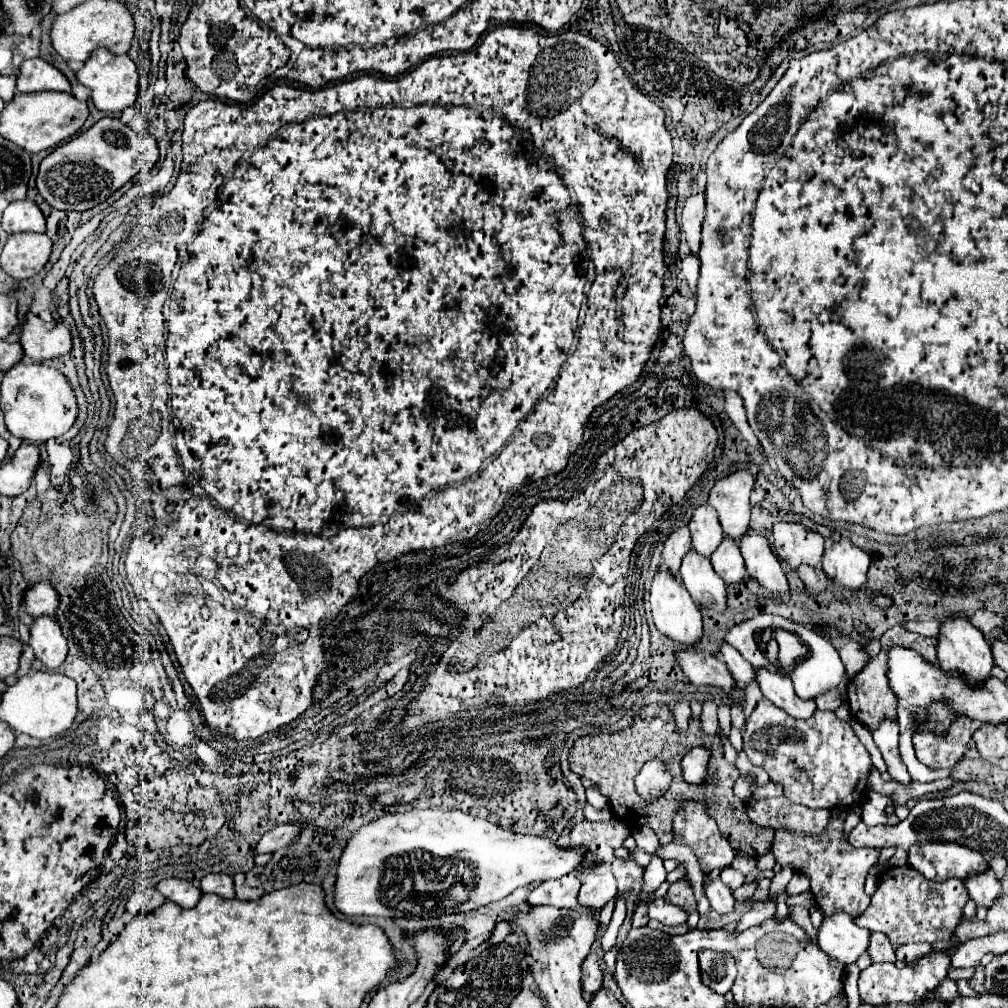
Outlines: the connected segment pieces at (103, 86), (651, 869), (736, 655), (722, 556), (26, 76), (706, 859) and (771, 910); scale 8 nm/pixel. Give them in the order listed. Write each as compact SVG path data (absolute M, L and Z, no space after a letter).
M96 48L90 54L90 58L86 60L86 64L76 72L76 78L80 84L84 84L86 88L92 90L92 102L98 110L122 112L124 108L128 108L136 102L138 72L136 72L134 60L128 54L118 56L114 52L108 52L108 48Z
M652 860L644 872L644 888L642 888L640 900L646 898L652 890L656 890L664 882L664 878L666 878L666 870L662 866L662 860Z
M722 642L720 654L722 654L722 660L726 662L728 670L732 672L732 676L734 676L734 680L738 684L752 684L752 682L756 682L756 668L752 664L748 664L740 656L740 652L736 652L732 646L728 646L726 642Z
M724 538L722 544L718 546L718 550L712 554L710 562L712 562L716 574L728 586L744 582L744 578L746 578L746 566L744 566L742 554L738 550L738 542L734 542L730 538Z
M32 58L22 64L16 88L18 92L40 92L40 90L70 92L70 82L68 78L62 76L58 68L52 68L52 64L40 58Z
M688 802L686 808L674 816L674 842L694 850L704 874L714 868L728 868L738 854L718 832L716 822L700 802Z
M768 900L756 904L749 912L743 915L734 932L742 932L751 926L758 925L775 914L776 901Z

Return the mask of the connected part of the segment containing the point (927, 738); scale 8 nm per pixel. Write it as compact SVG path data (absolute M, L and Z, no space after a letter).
M958 716L946 736L934 736L930 732L916 732L912 742L916 758L928 768L952 768L964 756L964 746L972 738L970 718Z

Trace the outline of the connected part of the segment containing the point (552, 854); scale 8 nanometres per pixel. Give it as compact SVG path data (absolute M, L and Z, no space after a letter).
M414 808L402 814L386 814L362 826L350 838L338 862L334 904L346 916L442 918L448 914L464 914L476 910L484 904L506 898L520 886L560 878L584 866L588 866L588 856L584 848L560 850L550 838L516 834L488 820L468 816L460 810L442 812Z

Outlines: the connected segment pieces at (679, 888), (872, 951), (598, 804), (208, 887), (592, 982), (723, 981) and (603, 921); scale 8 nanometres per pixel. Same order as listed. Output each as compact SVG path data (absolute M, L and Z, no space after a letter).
M686 876L680 878L680 880L676 880L676 882L670 886L670 890L668 890L668 894L664 896L664 900L666 900L666 902L672 902L672 904L676 904L676 906L680 906L680 908L686 910L688 914L698 910L692 884L690 884L690 880L688 880Z
M872 932L868 954L872 956L872 962L894 962L896 960L895 950L889 938L882 932Z
M587 788L586 796L587 802L597 810L602 810L609 805L607 798L594 788Z
M208 874L208 876L204 876L202 882L200 882L200 890L204 894L218 894L224 900L236 898L236 894L234 894L234 882L226 874Z
M588 954L584 964L582 964L582 988L586 996L594 996L600 990L600 984L603 983L603 973L598 966L596 954Z
M702 950L698 958L700 958L702 982L706 986L710 986L714 992L726 994L732 988L732 982L736 978L734 960L728 958L726 954L712 952L712 950Z
M616 898L612 899L612 902L608 902L608 906L606 908L602 908L600 912L598 912L598 924L600 924L600 928L602 930L606 930L606 926L610 924L610 918L612 918L612 910L614 910Z

